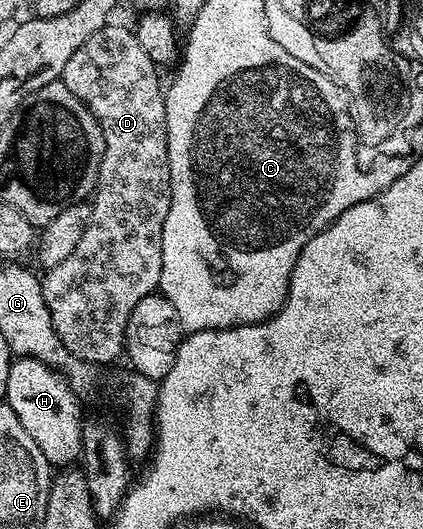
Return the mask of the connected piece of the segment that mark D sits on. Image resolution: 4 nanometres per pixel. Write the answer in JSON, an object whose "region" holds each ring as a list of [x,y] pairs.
{"region":[[[109,22],[104,25],[102,30],[90,34],[90,38],[86,38],[86,42],[82,42],[82,46],[78,46],[78,50],[74,50],[74,54],[70,57],[70,62],[66,62],[66,70],[62,77],[67,90],[74,94],[74,98],[78,98],[85,104],[90,110],[90,114],[94,114],[98,126],[102,126],[104,153],[102,154],[102,166],[98,170],[96,191],[90,200],[92,205],[90,222],[82,234],[82,239],[78,242],[78,246],[74,246],[74,251],[70,254],[70,258],[66,258],[66,262],[58,262],[58,266],[47,269],[43,273],[42,283],[46,306],[50,310],[50,318],[54,322],[54,330],[58,334],[58,338],[62,338],[62,346],[66,346],[66,350],[70,350],[70,354],[74,354],[74,358],[85,360],[87,364],[93,366],[108,364],[111,360],[118,359],[119,356],[121,358],[122,353],[125,351],[127,323],[130,319],[130,314],[134,311],[134,306],[138,305],[142,298],[155,293],[159,289],[160,279],[162,278],[162,226],[166,222],[166,214],[170,214],[172,183],[170,182],[170,162],[168,161],[166,106],[164,105],[165,89],[162,84],[160,88],[160,76],[156,72],[159,72],[158,65],[139,46],[135,31],[131,27],[119,28],[115,22]]]}

